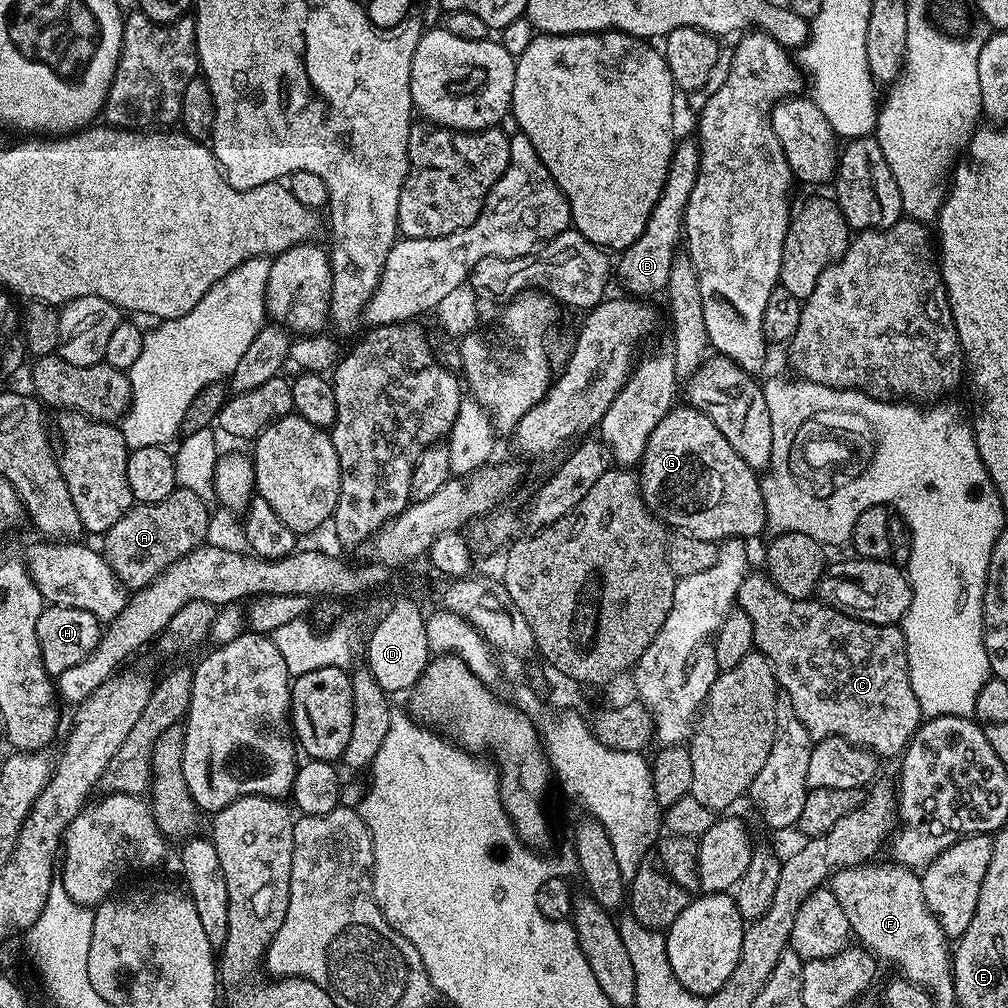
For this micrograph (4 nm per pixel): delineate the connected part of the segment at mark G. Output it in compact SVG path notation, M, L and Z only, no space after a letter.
M676 406L673 407L672 411L667 412L662 418L662 422L658 422L658 426L654 426L654 434L650 434L650 438L646 442L646 448L638 465L640 497L643 498L644 504L658 517L661 524L676 532L690 534L694 538L723 542L733 538L749 538L748 536L756 536L760 531L765 531L764 489L761 481L758 479L757 473L746 462L742 462L742 458L738 458L738 454L730 446L730 442L726 442L726 438L722 438L722 432L718 430L718 426L714 426L714 422L710 422L710 418L706 414L702 414L697 408L691 406L683 407Z

